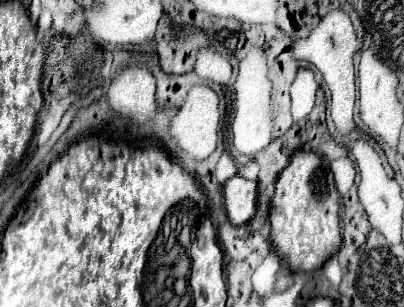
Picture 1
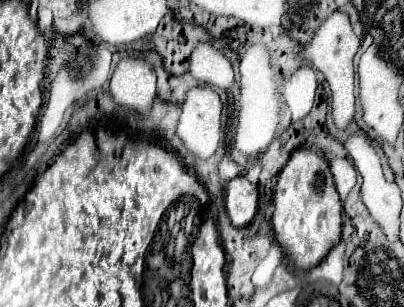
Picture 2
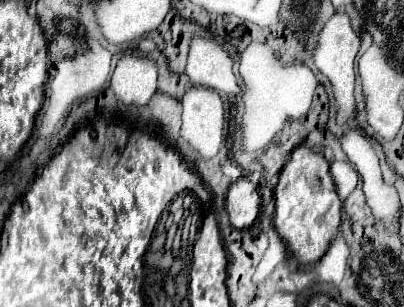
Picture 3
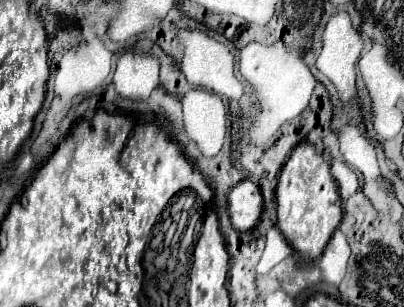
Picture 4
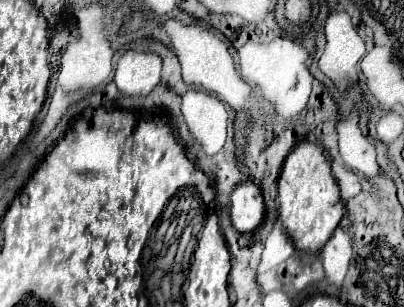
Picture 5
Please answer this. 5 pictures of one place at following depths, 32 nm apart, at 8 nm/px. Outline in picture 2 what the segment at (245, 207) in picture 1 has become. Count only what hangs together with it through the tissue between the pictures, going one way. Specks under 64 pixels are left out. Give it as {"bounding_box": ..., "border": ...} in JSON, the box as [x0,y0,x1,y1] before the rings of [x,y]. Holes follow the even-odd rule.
{"bounding_box":[226,176,258,226],"border":[[[238,176],[226,184],[226,212],[230,216],[232,226],[248,226],[258,214],[258,202],[258,186],[252,184],[248,178]]]}

